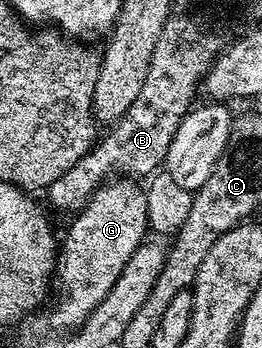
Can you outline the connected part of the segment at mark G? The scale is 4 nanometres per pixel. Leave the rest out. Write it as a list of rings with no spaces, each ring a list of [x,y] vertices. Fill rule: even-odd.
[[[122,178],[119,184],[111,183],[103,186],[92,194],[86,207],[73,217],[70,229],[66,232],[66,240],[60,244],[60,259],[56,265],[56,292],[58,297],[54,300],[54,309],[50,312],[50,324],[54,330],[77,330],[82,327],[87,318],[92,314],[104,298],[108,298],[108,290],[116,286],[116,278],[128,266],[128,258],[136,254],[136,250],[147,239],[149,216],[148,202],[146,201],[146,188],[137,188],[135,181],[130,178]]]

